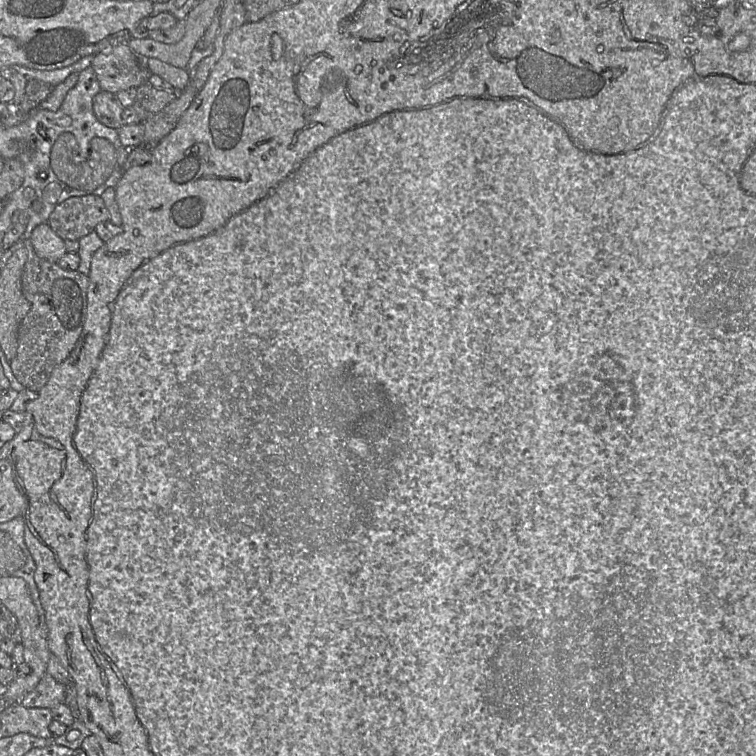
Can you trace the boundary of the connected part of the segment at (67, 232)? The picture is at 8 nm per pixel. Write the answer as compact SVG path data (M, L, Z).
M85 195L71 197L57 204L49 216L47 224L63 240L78 241L95 230L96 226L110 220L110 214L101 196Z

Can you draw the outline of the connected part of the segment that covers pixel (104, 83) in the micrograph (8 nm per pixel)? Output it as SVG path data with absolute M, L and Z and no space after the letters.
M121 43L94 55L91 66L102 91L117 94L148 82L150 72L127 43Z

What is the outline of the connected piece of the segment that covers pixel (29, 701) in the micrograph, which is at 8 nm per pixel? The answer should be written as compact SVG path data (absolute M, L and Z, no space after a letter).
M45 673L33 691L28 693L21 704L26 708L48 708L64 703L66 686Z

